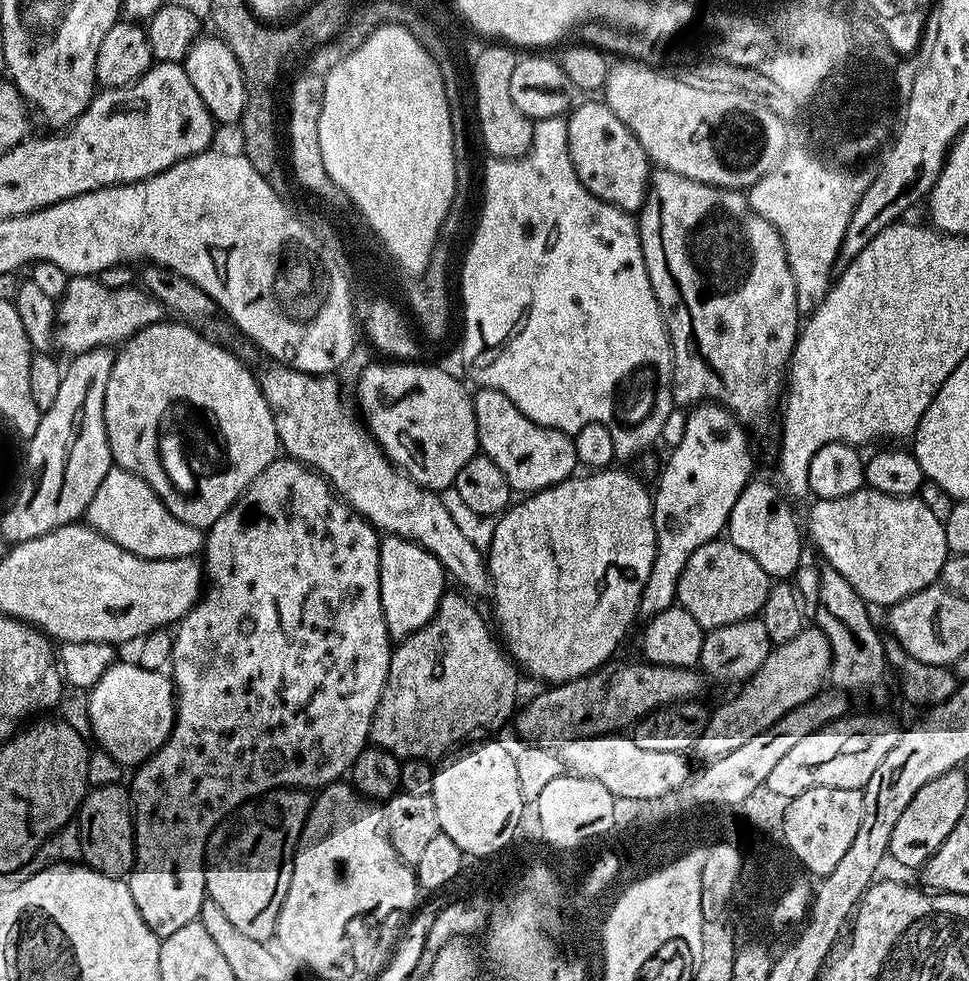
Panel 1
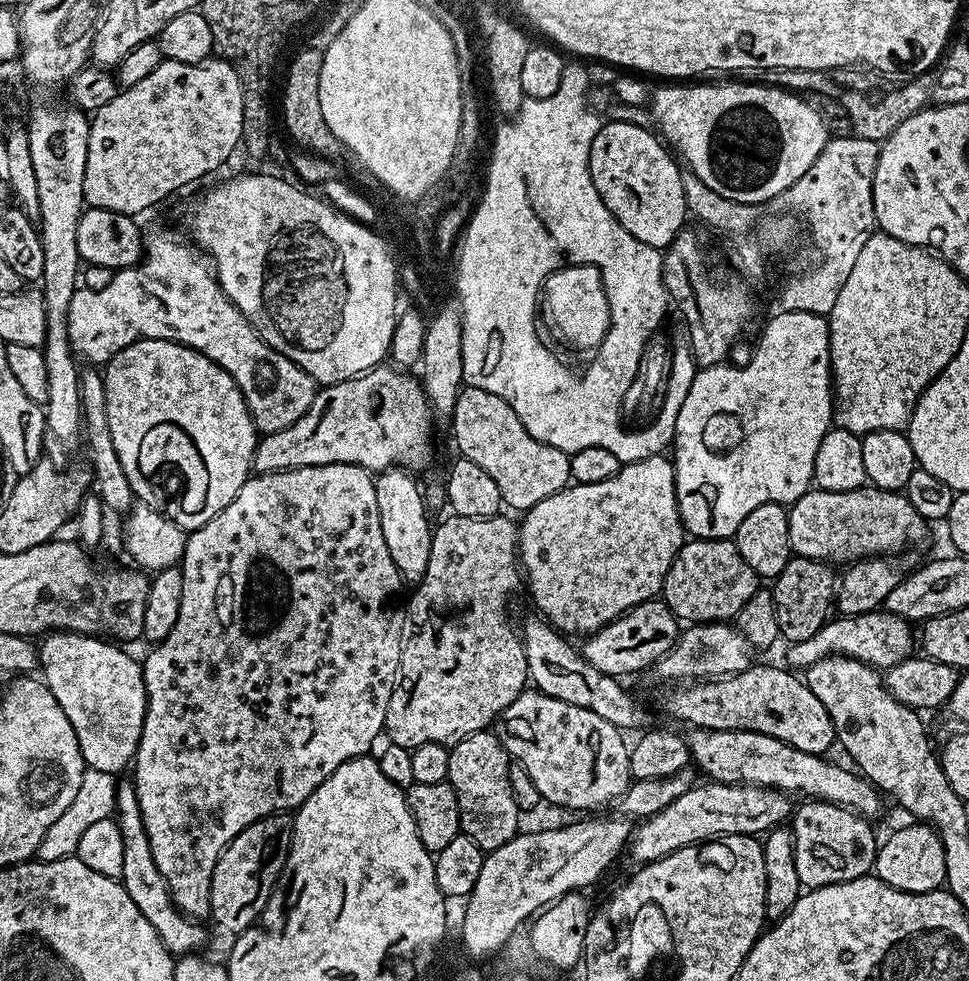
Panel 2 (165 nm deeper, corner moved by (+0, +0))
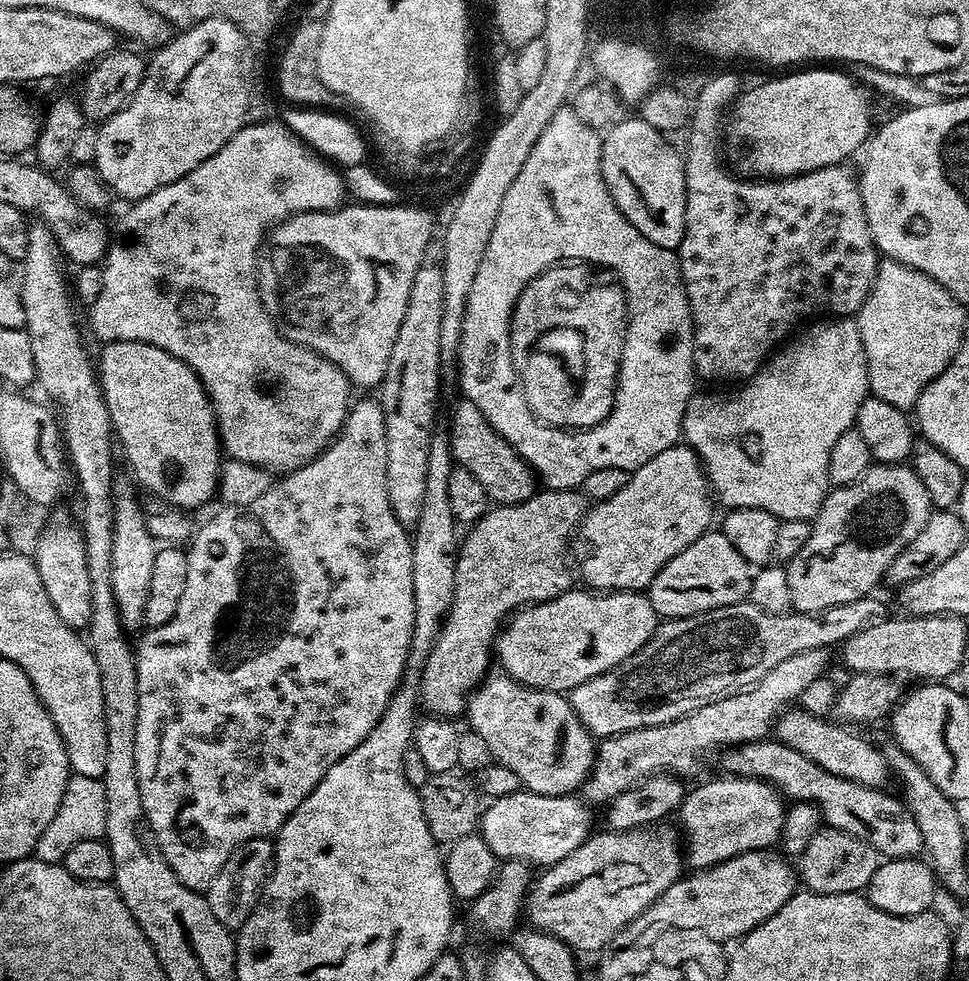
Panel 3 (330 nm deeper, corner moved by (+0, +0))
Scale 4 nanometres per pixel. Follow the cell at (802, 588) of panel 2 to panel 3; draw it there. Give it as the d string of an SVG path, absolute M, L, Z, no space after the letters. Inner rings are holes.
M873 463L865 472L859 476L854 482L849 484L841 484L833 487L828 495L824 497L822 506L816 512L814 519L811 521L812 529L806 538L806 546L802 546L802 550L798 550L798 554L794 554L792 560L787 561L788 582L790 584L790 602L793 609L798 612L821 612L830 606L842 606L842 602L854 602L858 598L869 595L873 591L872 588L876 583L885 579L885 572L894 558L910 544L918 534L918 530L922 530L922 526L926 526L926 522L933 514L932 503L930 502L930 494L926 494L926 486L922 486L922 482L918 478L918 474L907 463L902 464L878 464Z

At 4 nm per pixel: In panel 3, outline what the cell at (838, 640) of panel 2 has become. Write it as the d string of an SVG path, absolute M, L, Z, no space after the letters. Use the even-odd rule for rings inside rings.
M829 649L802 650L802 654L793 654L791 658L785 658L778 662L774 670L766 670L757 684L746 688L742 692L735 692L721 700L710 702L698 710L694 710L689 716L684 716L674 722L666 722L649 728L635 728L629 732L621 732L620 735L604 738L599 741L596 750L596 761L592 764L592 773L582 785L582 796L585 801L593 805L607 805L618 794L630 790L641 780L647 780L649 776L657 774L671 774L681 778L689 778L704 764L704 755L711 748L719 749L721 746L735 746L738 744L750 744L753 740L765 739L773 731L778 719L778 714L783 713L789 706L799 701L802 690L814 682L818 682L827 672Z

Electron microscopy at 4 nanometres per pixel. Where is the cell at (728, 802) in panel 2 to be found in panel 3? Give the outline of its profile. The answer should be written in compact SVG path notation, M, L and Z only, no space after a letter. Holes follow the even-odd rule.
M668 826L655 830L651 827L633 828L631 832L603 830L589 836L574 854L566 854L566 858L545 867L541 871L544 873L535 877L526 901L526 920L528 916L533 929L556 936L577 953L599 953L631 920L638 918L638 914L647 910L675 880L680 879L682 844L678 836L676 841L675 834L664 827Z

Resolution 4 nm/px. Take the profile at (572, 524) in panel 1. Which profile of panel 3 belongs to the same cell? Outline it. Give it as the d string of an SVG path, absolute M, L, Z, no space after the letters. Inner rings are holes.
M683 442L662 450L662 454L635 469L618 494L595 501L585 511L570 544L579 579L581 576L589 589L600 592L647 589L670 558L713 527L712 504L714 500L695 450Z

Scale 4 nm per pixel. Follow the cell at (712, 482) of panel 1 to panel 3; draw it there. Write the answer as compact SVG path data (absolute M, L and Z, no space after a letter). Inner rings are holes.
M820 318L809 323L801 336L793 335L787 342L781 343L761 364L760 369L746 381L743 381L733 392L704 392L693 395L692 401L684 411L684 427L682 429L683 443L696 452L700 460L700 466L708 482L711 495L717 501L725 505L725 509L734 508L761 508L770 514L774 514L780 520L806 520L811 521L816 512L822 506L824 497L830 491L828 483L828 463L830 462L830 450L834 442L848 428L853 427L858 414L858 406L867 400L868 391L868 367L866 366L866 354L862 346L862 336L858 330L855 319L852 318Z

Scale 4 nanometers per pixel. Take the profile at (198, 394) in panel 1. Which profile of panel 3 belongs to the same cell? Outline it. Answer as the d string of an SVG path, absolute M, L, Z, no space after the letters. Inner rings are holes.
M113 340L105 343L98 356L98 379L104 401L112 419L115 439L124 447L124 456L132 467L131 475L141 489L144 488L157 501L172 504L175 508L193 510L200 508L218 492L218 477L222 463L222 445L218 435L216 414L208 391L196 376L195 370L186 366L174 354L158 346L137 340Z

